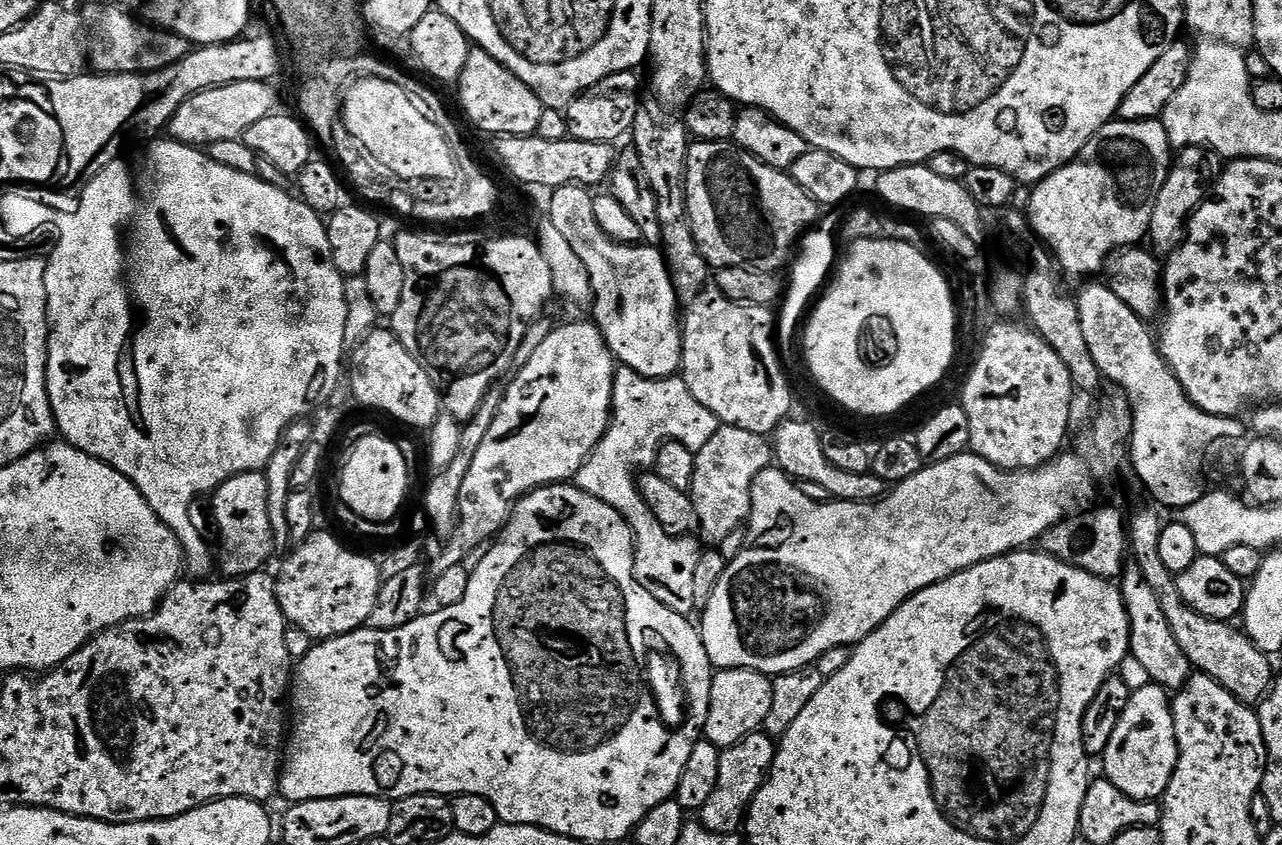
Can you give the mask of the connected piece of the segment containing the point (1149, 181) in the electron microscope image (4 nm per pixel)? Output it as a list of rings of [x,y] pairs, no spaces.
[[[1116,118],[1101,123],[1075,160],[1055,169],[1031,189],[1032,197],[1028,200],[1028,208],[1026,207],[1029,229],[1033,233],[1036,231],[1037,238],[1045,244],[1041,245],[1047,249],[1065,277],[1095,277],[1092,275],[1103,268],[1105,271],[1106,265],[1117,253],[1139,245],[1147,237],[1150,218],[1154,218],[1154,206],[1168,177],[1168,171],[1172,169],[1173,159],[1174,149],[1159,119]]]

